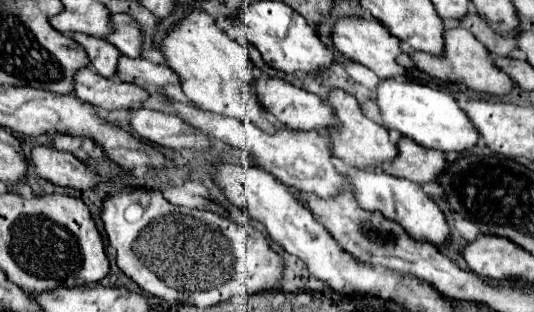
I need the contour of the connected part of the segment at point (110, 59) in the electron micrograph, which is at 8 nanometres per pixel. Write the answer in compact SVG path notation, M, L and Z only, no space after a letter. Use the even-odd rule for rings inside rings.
M70 34L78 44L84 46L90 58L90 66L104 78L114 78L116 76L116 60L122 56L122 52L112 46L104 38L88 36L88 34Z

